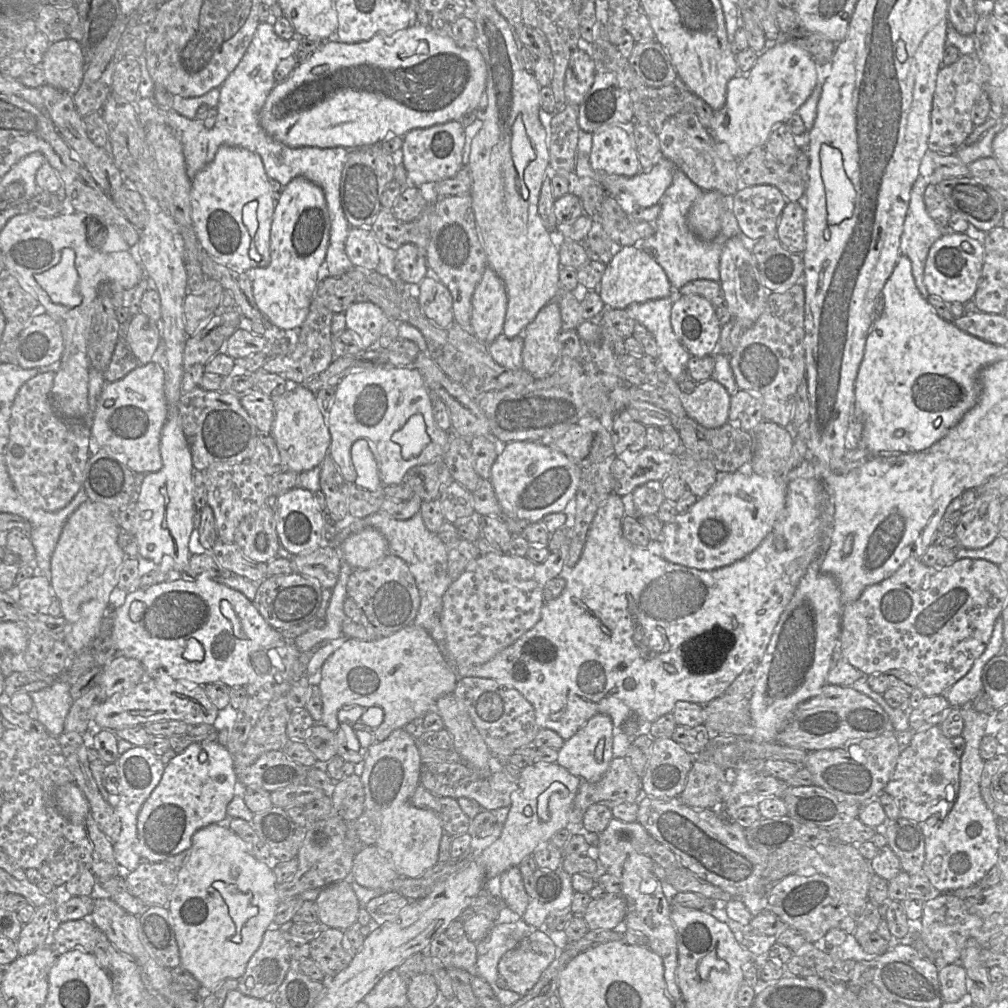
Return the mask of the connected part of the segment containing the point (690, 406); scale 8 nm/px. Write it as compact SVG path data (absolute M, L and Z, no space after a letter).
M714 378L697 383L691 393L680 393L687 415L706 428L722 426L729 421L730 397L726 388Z

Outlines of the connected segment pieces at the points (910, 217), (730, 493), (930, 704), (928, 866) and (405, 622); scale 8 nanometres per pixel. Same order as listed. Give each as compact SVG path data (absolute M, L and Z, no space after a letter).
M920 174L913 184L900 240L901 254L911 261L916 286L925 299L929 293L924 283L927 256L932 245L945 233L926 210L924 192L929 182L929 177Z
M796 436L792 452L778 474L759 475L738 470L720 473L717 483L704 496L697 498L686 513L677 514L672 522L663 524L660 543L651 540L648 549L669 562L699 570L720 568L747 556L762 543L785 506L789 471L807 459L807 441Z
M943 695L925 696L917 708L909 710L910 730L917 732L941 724L950 708Z
M972 702L963 705L960 712L964 723L961 736L965 741L965 749L960 756L960 787L956 802L944 818L931 816L918 823L925 840L922 870L936 892L940 893L978 884L998 860L998 819L988 809L980 793L984 760L980 756L979 745L986 735L990 714L976 710Z
M391 553L371 568L354 570L347 581L346 591L361 611L360 620L356 623L361 624L371 636L386 637L413 624L420 607L420 595L414 576L404 560Z

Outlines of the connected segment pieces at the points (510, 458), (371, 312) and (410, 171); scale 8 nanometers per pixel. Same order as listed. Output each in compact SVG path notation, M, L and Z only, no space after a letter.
M512 441L500 444L489 481L506 515L533 523L540 522L548 514L564 512L568 502L575 500L580 468L564 453L547 445L533 441Z
M354 302L344 312L346 329L353 331L359 338L362 349L368 350L375 346L377 341L388 322L391 320L383 310L372 302Z
M458 120L429 128L413 129L403 136L401 154L410 182L417 187L452 178L462 167L465 145L465 130Z

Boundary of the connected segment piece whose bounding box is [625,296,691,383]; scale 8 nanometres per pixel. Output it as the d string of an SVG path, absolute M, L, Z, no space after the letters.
M674 296L629 305L627 314L643 325L655 338L659 348L658 362L677 383L688 378L687 364L691 354L680 342L671 325Z

